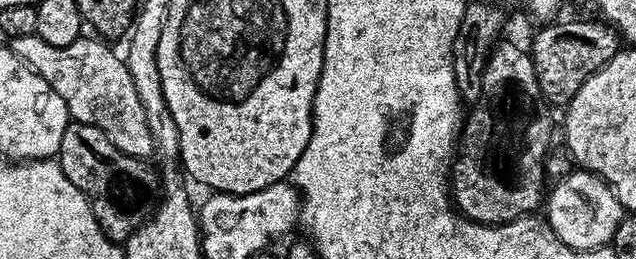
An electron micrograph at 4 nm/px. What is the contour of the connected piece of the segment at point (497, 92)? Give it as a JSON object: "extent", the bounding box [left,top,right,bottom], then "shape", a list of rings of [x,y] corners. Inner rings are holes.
{"extent":[450,44,553,225],"shape":[[[497,44],[484,68],[484,82],[482,83],[482,95],[471,106],[472,114],[467,114],[462,125],[462,132],[458,137],[458,144],[454,149],[454,160],[450,165],[450,196],[455,208],[470,221],[476,221],[480,225],[504,225],[508,221],[515,221],[516,218],[525,215],[532,215],[537,212],[536,208],[543,206],[546,201],[546,178],[544,176],[544,160],[548,158],[548,150],[553,148],[552,141],[552,117],[549,106],[546,104],[541,92],[540,84],[536,81],[536,72],[532,62],[531,52],[527,48],[519,49],[516,45]]]}

